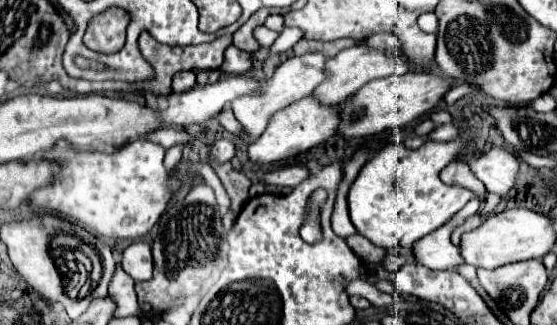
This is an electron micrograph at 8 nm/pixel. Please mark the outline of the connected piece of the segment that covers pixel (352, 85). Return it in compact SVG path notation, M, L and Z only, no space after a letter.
M355 45L355 47L343 49L335 57L327 59L325 73L329 73L329 77L315 89L315 93L311 93L311 97L317 97L317 101L325 101L325 105L333 105L333 103L339 103L345 97L353 95L357 89L361 89L365 83L369 83L373 79L389 77L389 75L403 75L407 71L409 71L409 65L399 55L383 53L383 51L377 51L367 45Z

